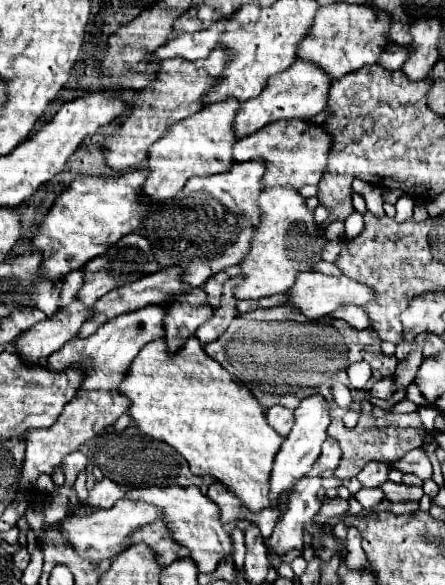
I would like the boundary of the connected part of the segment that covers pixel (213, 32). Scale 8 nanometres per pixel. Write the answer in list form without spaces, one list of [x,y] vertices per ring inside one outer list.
[[[220,20],[220,22],[214,22],[210,28],[200,30],[200,32],[194,32],[194,34],[170,36],[166,40],[166,44],[162,44],[154,52],[154,58],[158,62],[160,60],[166,60],[166,58],[176,58],[176,56],[186,58],[190,62],[200,60],[200,58],[208,56],[216,48],[218,36],[224,32],[224,26],[226,26],[226,20]]]

